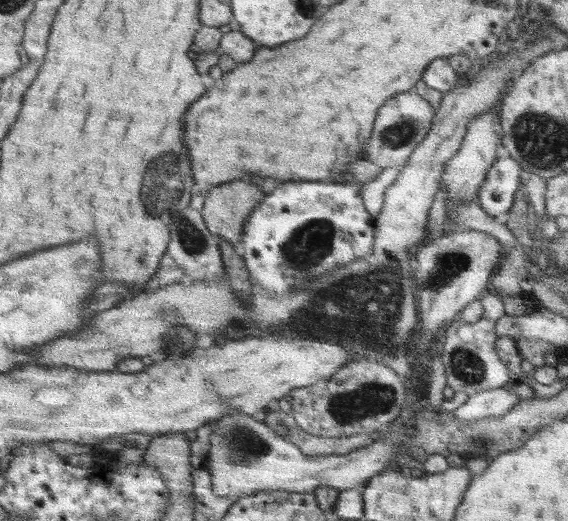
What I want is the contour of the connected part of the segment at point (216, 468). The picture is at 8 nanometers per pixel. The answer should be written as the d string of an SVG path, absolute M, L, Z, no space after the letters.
M238 410L227 416L221 417L208 423L212 427L212 451L208 459L208 467L211 468L215 492L222 497L238 496L240 498L250 497L259 491L276 491L277 489L288 490L289 492L312 492L316 488L330 486L339 490L354 489L366 483L371 477L380 475L384 470L389 469L390 461L396 458L398 453L397 444L405 441L404 433L407 431L408 422L412 413L405 410L405 416L393 421L384 431L372 437L370 444L352 450L344 455L317 455L316 457L304 454L296 444L278 437L275 430L270 429L260 421L259 416L246 415Z

